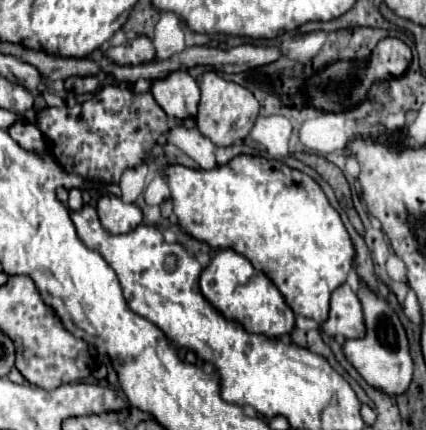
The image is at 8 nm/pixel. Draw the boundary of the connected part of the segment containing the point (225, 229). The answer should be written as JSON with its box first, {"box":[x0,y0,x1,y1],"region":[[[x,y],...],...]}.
{"box":[165,155,357,323],"region":[[[237,155],[227,165],[211,171],[171,165],[165,169],[165,181],[171,189],[173,211],[187,233],[207,241],[213,249],[233,249],[247,257],[255,269],[271,277],[295,315],[315,319],[317,323],[327,319],[329,297],[345,283],[349,271],[355,267],[357,253],[339,213],[329,205],[323,189],[309,175],[275,159]]]}

